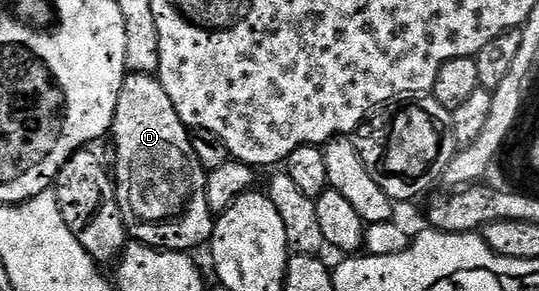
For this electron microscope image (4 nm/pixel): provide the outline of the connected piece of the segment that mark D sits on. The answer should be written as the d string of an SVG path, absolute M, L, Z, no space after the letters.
M125 75L110 141L116 147L118 206L128 235L137 244L165 252L188 252L211 241L214 214L206 198L208 172L190 146L189 131L156 76Z

